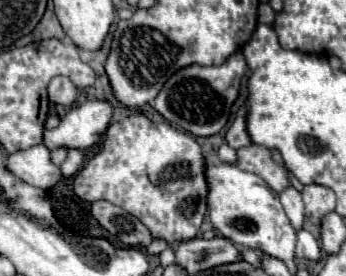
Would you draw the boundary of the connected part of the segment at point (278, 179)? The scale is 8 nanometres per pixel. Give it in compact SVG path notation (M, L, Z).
M251 144L247 148L237 150L237 166L245 172L253 172L253 174L261 176L267 182L267 186L277 194L291 186L291 180L287 176L287 168L277 164L273 160L271 152L263 146Z

